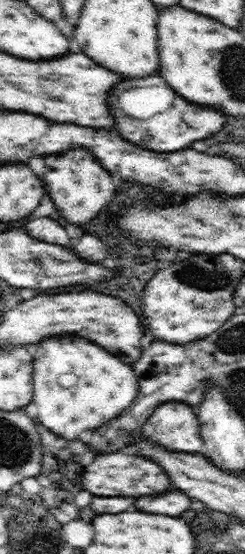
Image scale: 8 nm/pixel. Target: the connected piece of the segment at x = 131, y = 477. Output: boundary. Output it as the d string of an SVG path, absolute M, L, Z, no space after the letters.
M122 450L106 456L98 454L96 460L88 466L88 470L82 470L78 478L84 490L98 496L146 496L146 494L162 494L172 488L170 478L166 476L166 472L162 472L162 468L156 462L140 456L128 456Z

